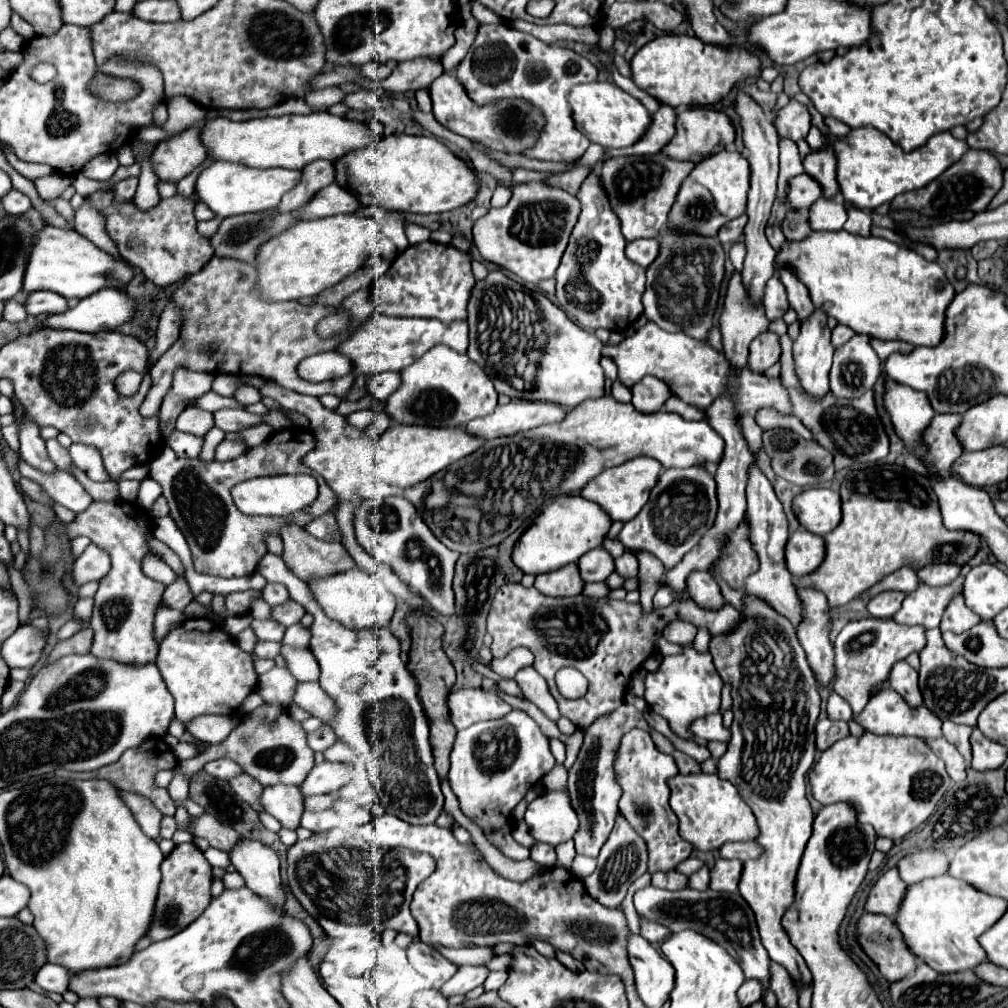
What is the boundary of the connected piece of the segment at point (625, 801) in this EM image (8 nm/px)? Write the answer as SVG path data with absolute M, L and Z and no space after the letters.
M634 728L626 732L620 740L616 760L614 760L616 780L622 788L622 798L618 802L618 810L626 816L626 822L644 838L648 848L648 872L668 872L674 870L680 862L684 862L694 846L680 838L678 834L678 818L668 804L668 784L666 780L678 774L676 762L672 756L658 752L650 734L646 730Z

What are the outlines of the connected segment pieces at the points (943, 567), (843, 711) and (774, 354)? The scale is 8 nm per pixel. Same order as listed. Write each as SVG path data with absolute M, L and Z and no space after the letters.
M932 564L932 566L924 566L918 572L918 578L922 580L922 584L938 588L956 580L958 574L960 574L960 566L956 564Z
M832 692L828 698L828 718L830 720L846 720L846 722L852 718L850 704L846 704L846 700L842 700L836 692Z
M762 332L754 338L750 344L750 356L748 356L748 368L752 372L764 374L770 366L774 366L780 358L780 342L774 332Z

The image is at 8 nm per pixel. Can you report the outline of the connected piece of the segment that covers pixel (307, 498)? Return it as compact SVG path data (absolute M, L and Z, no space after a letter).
M302 474L302 478L294 476L268 476L268 478L252 478L240 482L232 488L234 504L240 512L250 516L274 516L274 518L292 518L302 508L310 506L318 496L318 484L312 476Z

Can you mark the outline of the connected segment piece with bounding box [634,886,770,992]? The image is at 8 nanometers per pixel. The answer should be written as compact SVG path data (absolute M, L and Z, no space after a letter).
M646 886L634 894L634 906L640 916L644 916L650 922L666 926L672 934L682 930L696 930L702 936L714 940L716 944L726 948L726 952L730 952L734 960L738 960L738 966L742 968L746 978L762 982L764 992L770 988L770 956L760 942L754 912L752 908L748 908L746 900L740 894L714 892L714 890L696 892L692 888L670 892Z

